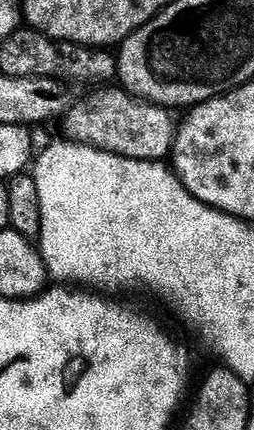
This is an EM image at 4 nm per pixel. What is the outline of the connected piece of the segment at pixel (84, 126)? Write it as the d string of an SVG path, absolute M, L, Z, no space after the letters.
M124 91L117 92L106 93L88 102L86 106L73 110L78 120L78 144L90 145L104 153L114 153L117 157L127 157L133 161L165 162L174 148L175 114L161 106L132 98Z

